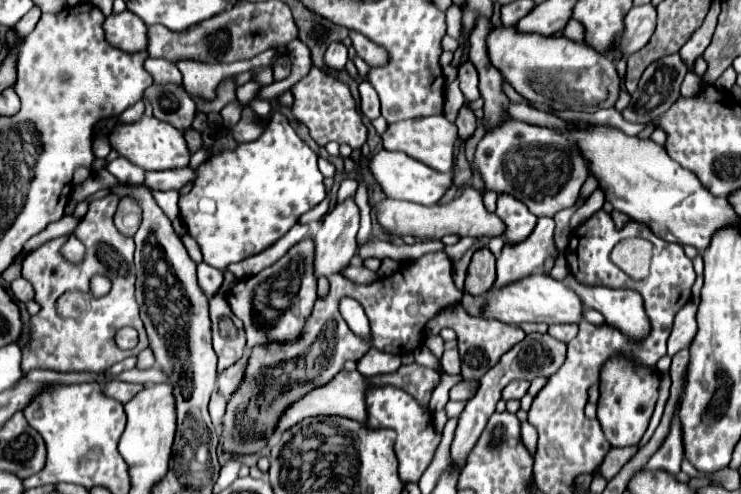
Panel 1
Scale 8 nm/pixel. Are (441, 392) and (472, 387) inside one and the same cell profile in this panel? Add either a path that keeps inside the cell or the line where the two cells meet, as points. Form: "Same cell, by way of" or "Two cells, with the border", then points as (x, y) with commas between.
Two cells, with the border (449, 401), (449, 391), (451, 390), (451, 387), (455, 386), (457, 383), (459, 383), (459, 381), (462, 381), (463, 379)

